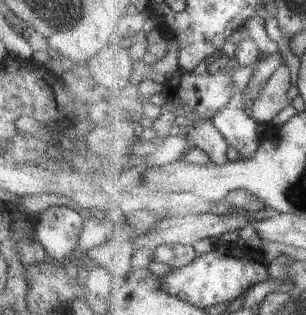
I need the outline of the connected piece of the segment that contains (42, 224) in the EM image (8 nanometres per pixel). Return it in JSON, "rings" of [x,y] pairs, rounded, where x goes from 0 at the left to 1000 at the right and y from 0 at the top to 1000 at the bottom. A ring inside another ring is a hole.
{"rings":[[[193,648],[114,686],[111,756],[150,794],[150,825],[212,838],[252,778],[275,692],[239,663]]]}

